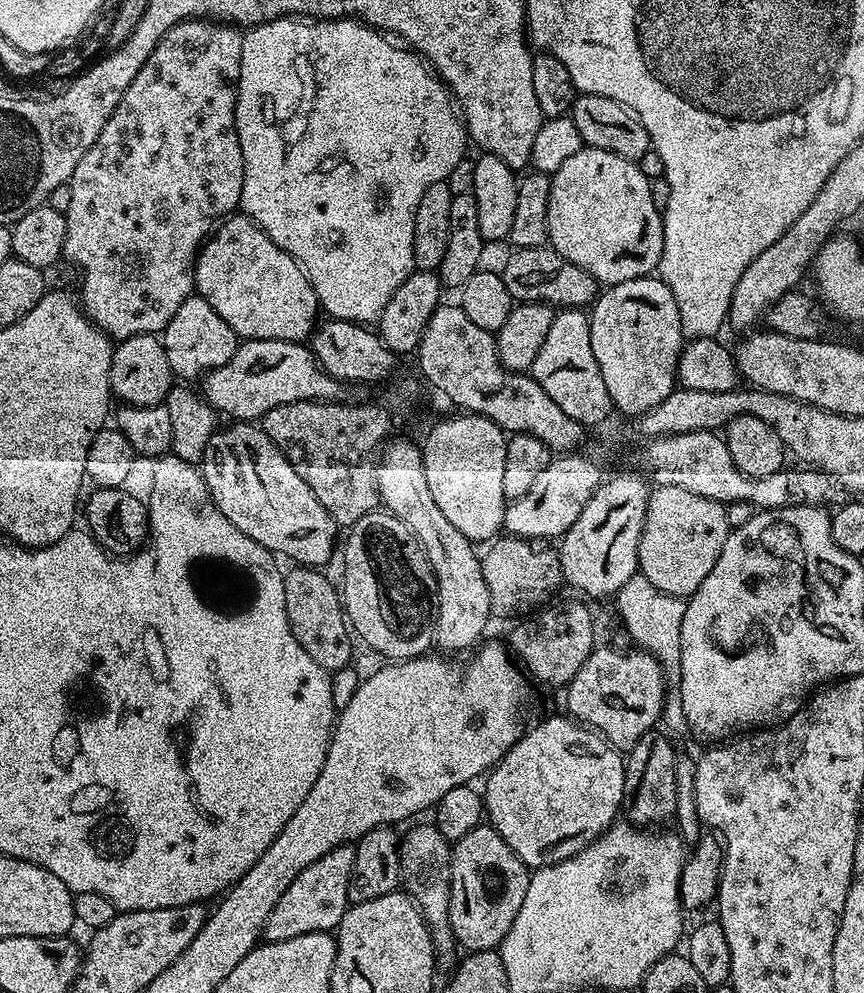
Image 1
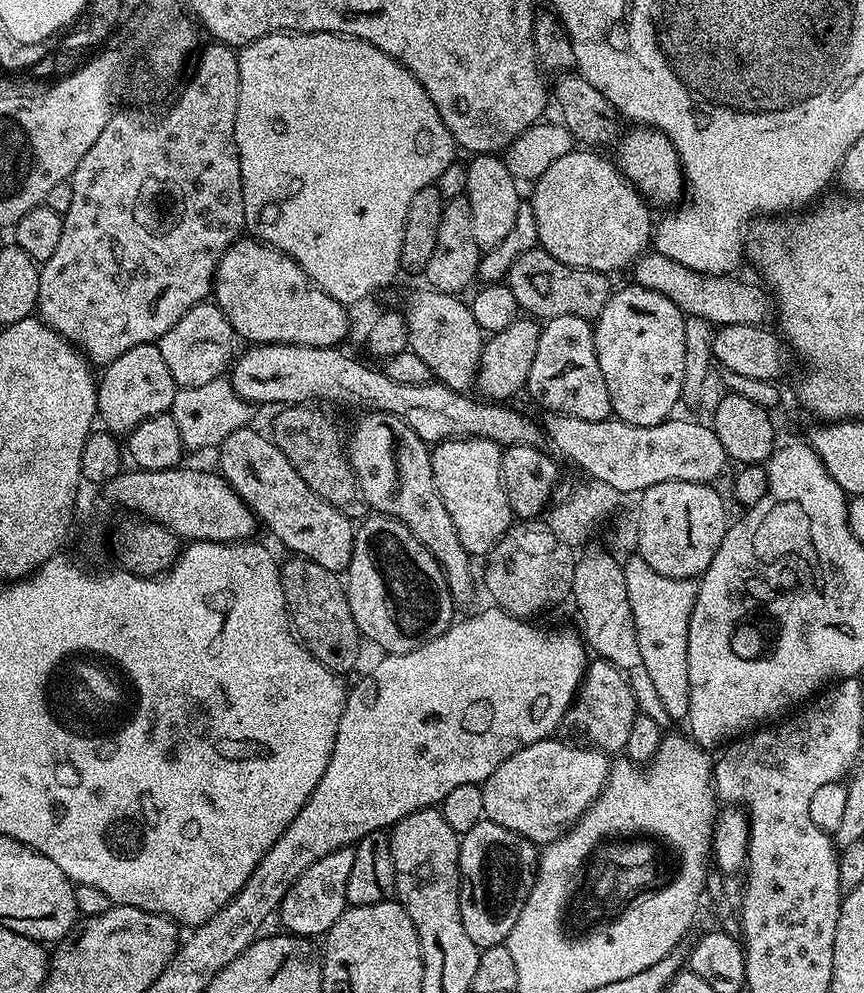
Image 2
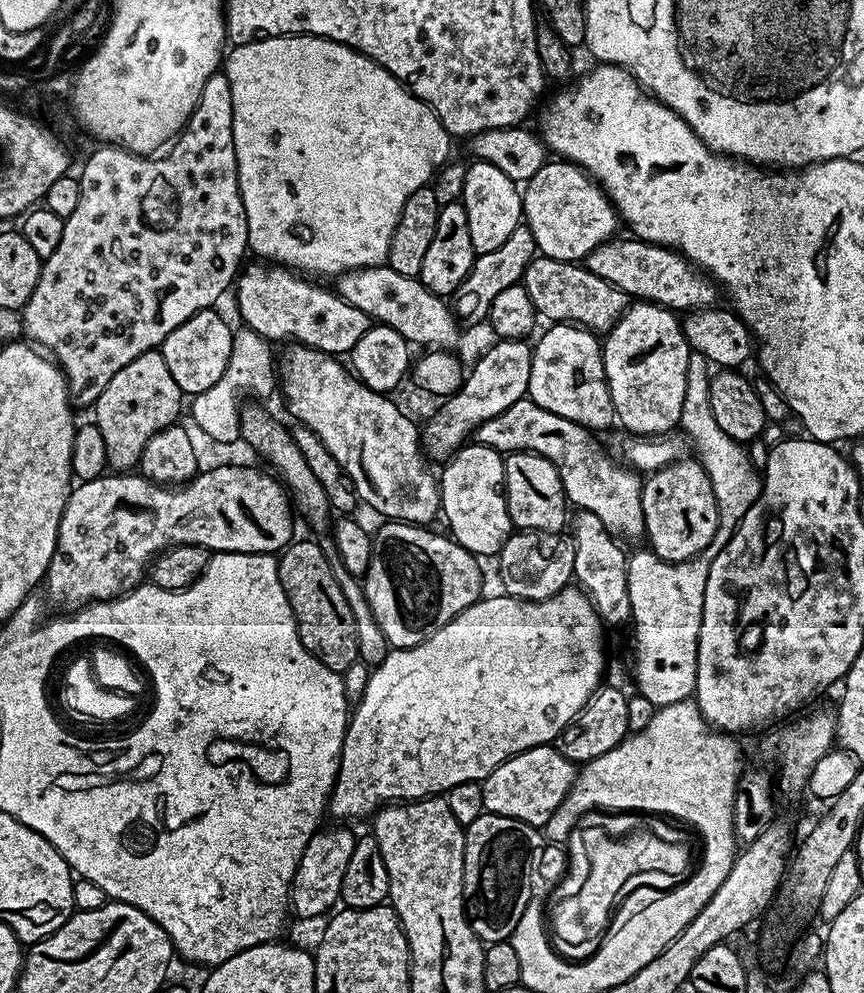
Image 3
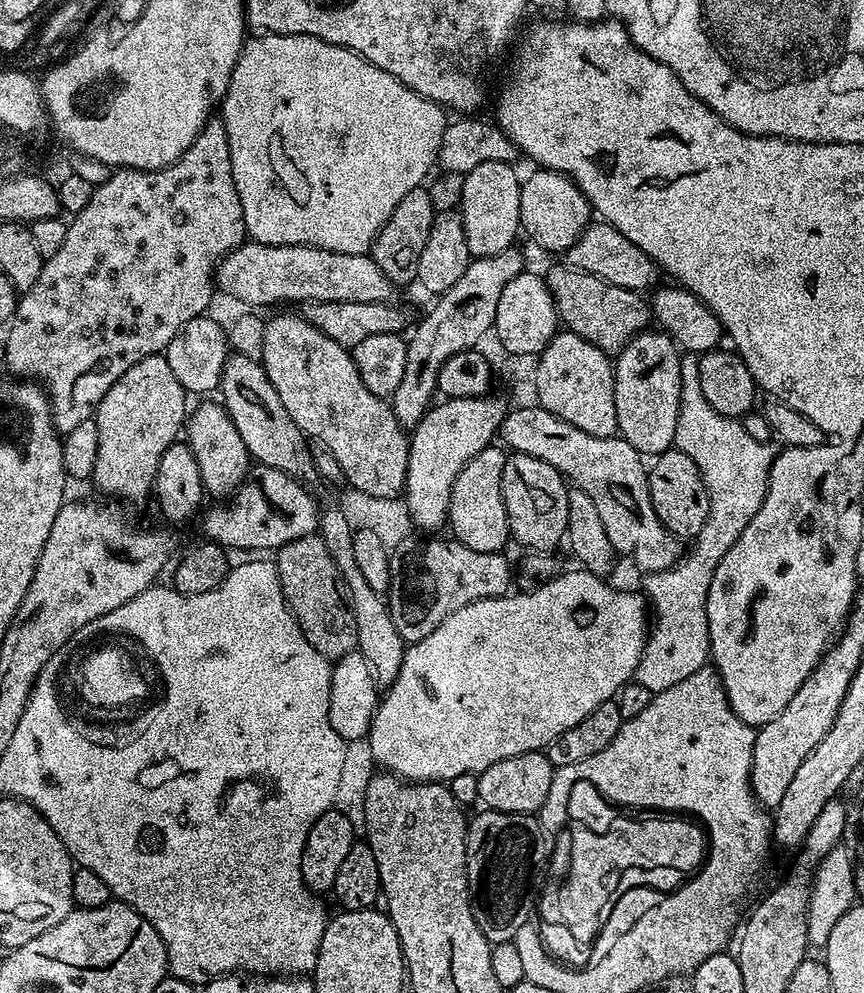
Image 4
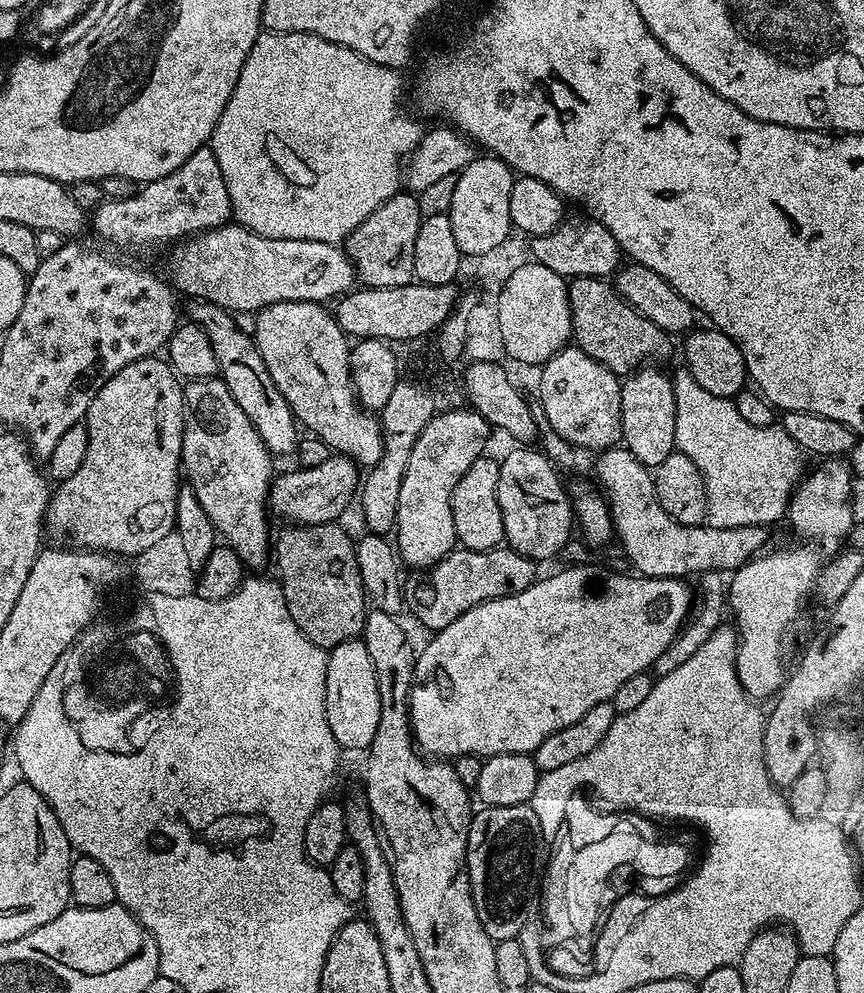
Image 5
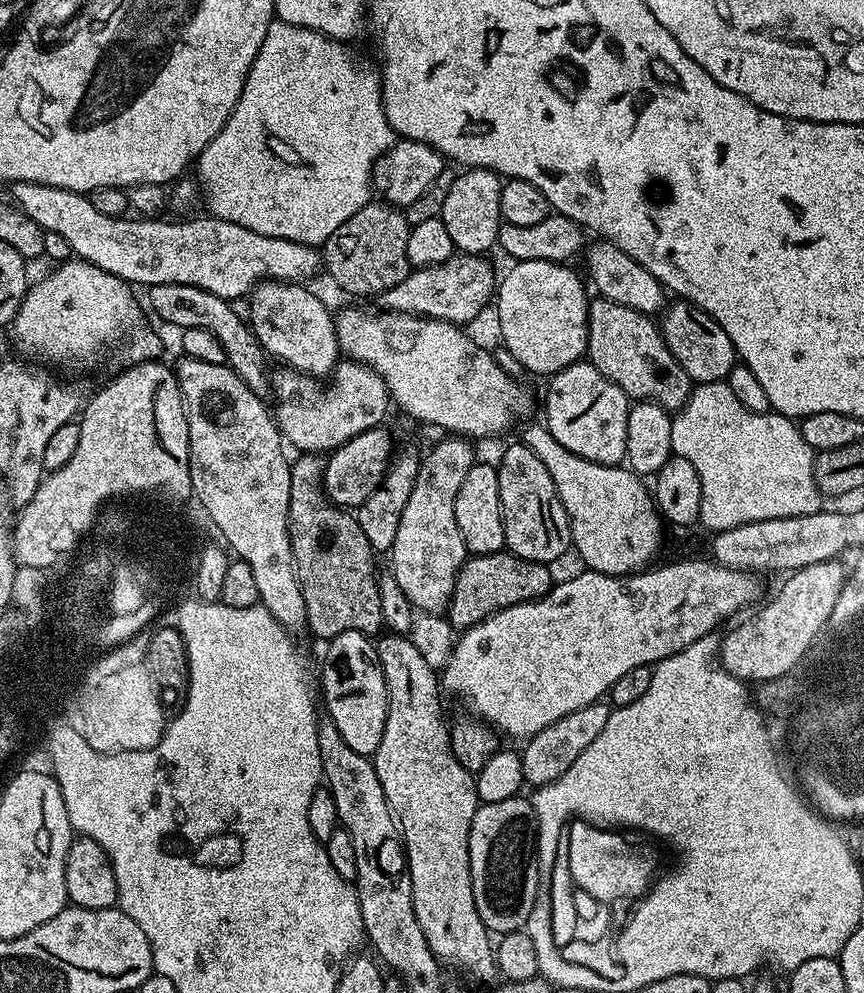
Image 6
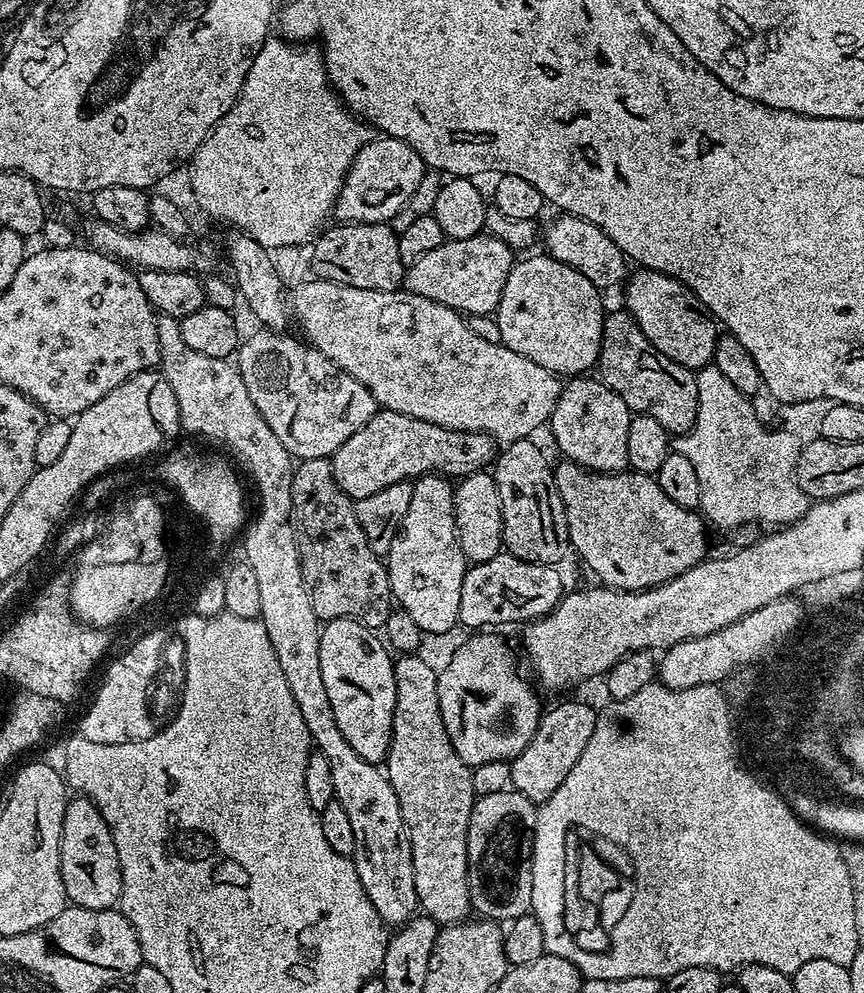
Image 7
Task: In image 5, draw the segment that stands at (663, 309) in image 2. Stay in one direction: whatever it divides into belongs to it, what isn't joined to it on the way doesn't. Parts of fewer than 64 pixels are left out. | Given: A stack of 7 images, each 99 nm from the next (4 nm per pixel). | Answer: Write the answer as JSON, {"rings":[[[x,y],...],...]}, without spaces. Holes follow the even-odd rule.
{"rings":[[[645,366],[629,375],[620,386],[620,421],[623,447],[628,449],[645,468],[654,470],[676,451],[674,414],[676,399],[672,380],[660,373],[656,366]]]}

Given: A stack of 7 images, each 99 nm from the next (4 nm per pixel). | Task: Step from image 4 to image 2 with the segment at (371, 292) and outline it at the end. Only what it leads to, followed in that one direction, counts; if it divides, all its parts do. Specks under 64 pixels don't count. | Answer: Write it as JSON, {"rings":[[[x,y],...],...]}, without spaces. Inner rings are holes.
{"rings":[[[422,289],[408,302],[404,317],[407,322],[407,347],[431,370],[433,377],[455,392],[467,393],[475,385],[484,333],[474,320],[471,307],[461,297]]]}

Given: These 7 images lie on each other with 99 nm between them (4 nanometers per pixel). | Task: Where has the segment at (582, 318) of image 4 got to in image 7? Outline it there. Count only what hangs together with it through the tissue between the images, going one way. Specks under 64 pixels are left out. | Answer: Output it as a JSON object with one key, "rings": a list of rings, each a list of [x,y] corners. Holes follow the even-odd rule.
{"rings":[[[627,310],[609,311],[604,317],[604,337],[600,347],[598,376],[604,385],[637,416],[649,416],[673,437],[683,436],[698,418],[698,382],[696,372],[682,366],[666,354],[656,352],[652,343],[640,333]]]}

